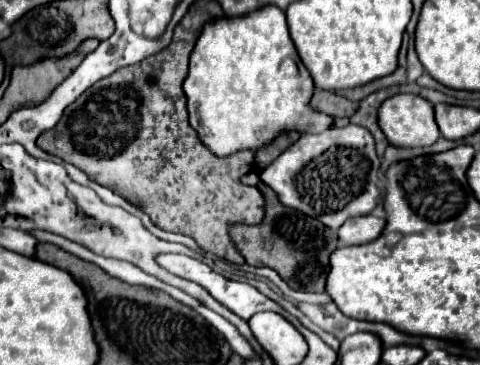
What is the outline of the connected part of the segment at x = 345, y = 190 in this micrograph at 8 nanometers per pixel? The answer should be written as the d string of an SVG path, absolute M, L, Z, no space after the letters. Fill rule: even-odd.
M348 124L320 134L302 134L298 142L262 170L260 178L276 192L284 206L296 208L324 226L338 230L344 220L370 214L376 208L378 168L380 158L372 134L364 126Z

